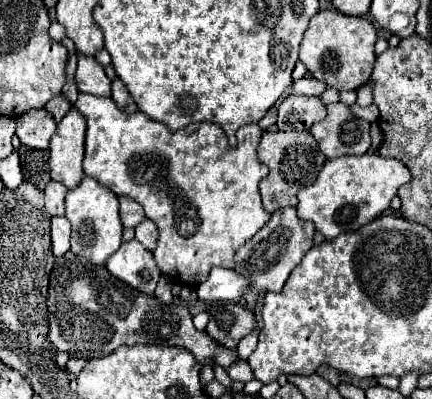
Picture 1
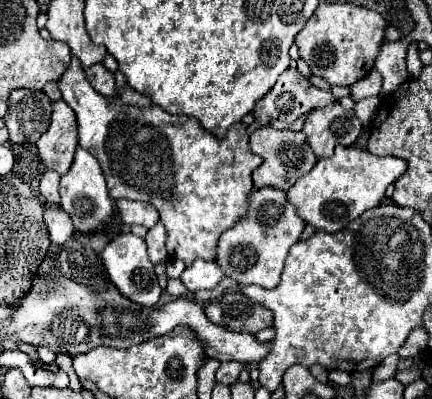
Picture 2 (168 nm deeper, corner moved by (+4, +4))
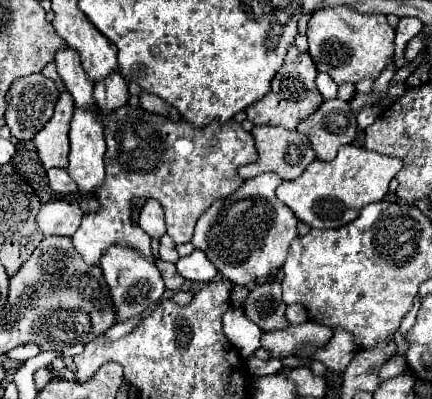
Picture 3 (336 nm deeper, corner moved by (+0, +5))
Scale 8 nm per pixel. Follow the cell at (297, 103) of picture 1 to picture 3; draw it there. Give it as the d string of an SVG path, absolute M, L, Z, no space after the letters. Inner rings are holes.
M290 44L280 70L272 78L270 92L262 100L258 100L246 108L248 120L254 124L272 124L272 126L282 126L286 130L296 130L298 122L304 120L306 116L310 116L322 104L322 94L318 92L316 82L314 82L316 74L318 74L318 70L316 70L310 54L300 52L296 44Z

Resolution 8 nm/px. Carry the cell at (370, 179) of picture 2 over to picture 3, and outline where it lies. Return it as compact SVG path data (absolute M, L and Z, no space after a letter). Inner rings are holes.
M342 146L330 162L314 160L308 170L296 180L282 182L276 196L292 210L292 214L310 228L342 228L356 220L360 208L370 202L380 202L388 192L390 180L402 168L402 160L384 156L358 146Z

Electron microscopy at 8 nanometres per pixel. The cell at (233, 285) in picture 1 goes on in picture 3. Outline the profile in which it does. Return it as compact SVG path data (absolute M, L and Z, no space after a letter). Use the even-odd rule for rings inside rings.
M194 250L190 256L182 256L176 262L176 268L180 276L184 276L186 280L194 280L194 282L212 282L218 272L200 250Z

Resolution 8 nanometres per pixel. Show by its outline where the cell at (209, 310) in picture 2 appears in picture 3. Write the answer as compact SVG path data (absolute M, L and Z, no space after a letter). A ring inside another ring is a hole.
M230 308L223 319L223 330L228 336L228 340L240 348L242 356L248 358L260 348L260 338L262 330L258 324L246 318L242 308Z

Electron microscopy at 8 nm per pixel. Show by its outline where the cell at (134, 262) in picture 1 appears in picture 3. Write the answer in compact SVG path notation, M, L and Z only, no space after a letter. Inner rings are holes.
M124 246L108 248L100 260L100 268L110 288L112 302L116 306L116 322L126 322L132 316L148 312L150 306L154 306L164 294L164 282L156 264L148 262L144 256L140 256L132 248L124 248Z

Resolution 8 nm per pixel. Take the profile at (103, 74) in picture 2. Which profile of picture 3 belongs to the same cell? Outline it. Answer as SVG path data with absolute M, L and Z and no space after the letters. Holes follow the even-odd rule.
M120 72L110 74L108 78L100 80L94 86L94 100L96 100L96 106L100 108L102 114L110 114L116 108L124 106L128 102L128 98L130 98L128 84Z

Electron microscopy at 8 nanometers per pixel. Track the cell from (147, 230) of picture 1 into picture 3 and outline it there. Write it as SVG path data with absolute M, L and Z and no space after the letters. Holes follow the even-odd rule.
M164 234L164 236L160 238L160 258L166 260L166 262L176 262L176 260L180 258L174 240L172 240L168 234Z

